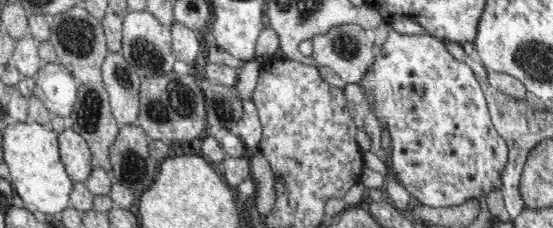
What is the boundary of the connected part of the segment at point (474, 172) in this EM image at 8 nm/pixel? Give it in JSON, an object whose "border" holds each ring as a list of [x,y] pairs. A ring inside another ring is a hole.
{"border":[[[391,30],[388,35],[384,44],[380,48],[376,48],[373,61],[371,61],[371,65],[365,69],[365,73],[361,75],[359,85],[364,96],[372,106],[372,111],[379,120],[382,129],[385,126],[389,128],[389,134],[391,134],[389,162],[393,173],[395,173],[394,175],[390,175],[390,177],[396,179],[403,188],[411,194],[411,198],[414,201],[431,208],[461,206],[470,200],[477,200],[479,202],[486,201],[487,195],[489,195],[493,189],[502,189],[503,180],[501,180],[501,175],[503,175],[503,171],[505,171],[505,165],[507,165],[507,159],[509,159],[509,151],[507,151],[505,141],[497,135],[497,131],[495,131],[493,125],[491,125],[491,116],[488,112],[487,100],[472,67],[452,57],[442,42],[439,42],[437,39],[421,38],[417,35],[400,35],[394,30]]]}

